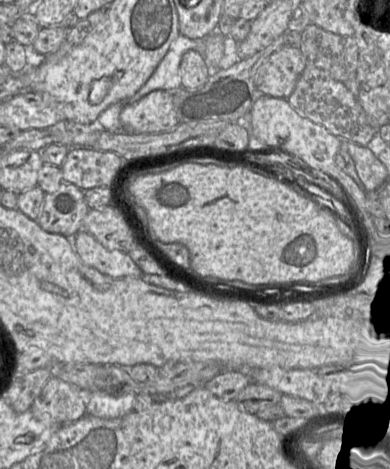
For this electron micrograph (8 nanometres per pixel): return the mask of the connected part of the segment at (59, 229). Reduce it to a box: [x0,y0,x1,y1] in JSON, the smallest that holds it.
[37,182,89,237]

